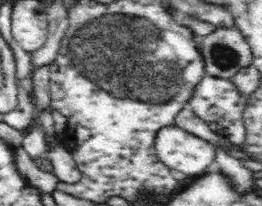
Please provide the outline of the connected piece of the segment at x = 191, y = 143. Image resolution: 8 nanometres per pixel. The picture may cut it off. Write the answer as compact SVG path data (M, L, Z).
M174 125L159 129L154 148L157 157L185 175L203 175L214 167L215 146L207 139Z

